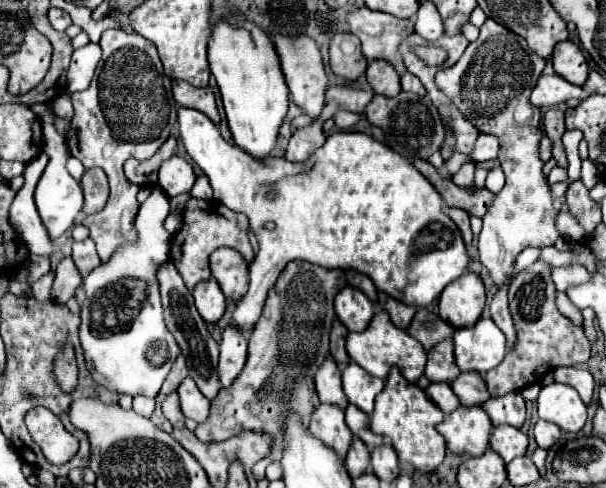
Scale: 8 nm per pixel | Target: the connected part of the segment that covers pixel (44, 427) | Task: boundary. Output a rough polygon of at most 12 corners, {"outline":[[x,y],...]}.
{"outline":[[45,407],[25,425],[51,465],[63,465],[79,441]]}

